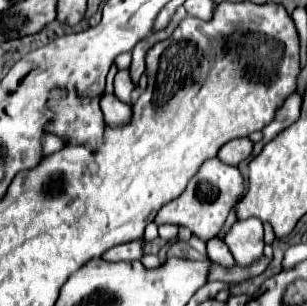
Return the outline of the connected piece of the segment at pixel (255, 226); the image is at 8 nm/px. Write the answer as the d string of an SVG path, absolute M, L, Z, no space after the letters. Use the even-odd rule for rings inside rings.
M255 217L247 221L235 221L223 241L231 249L237 265L249 267L263 257L263 223Z

